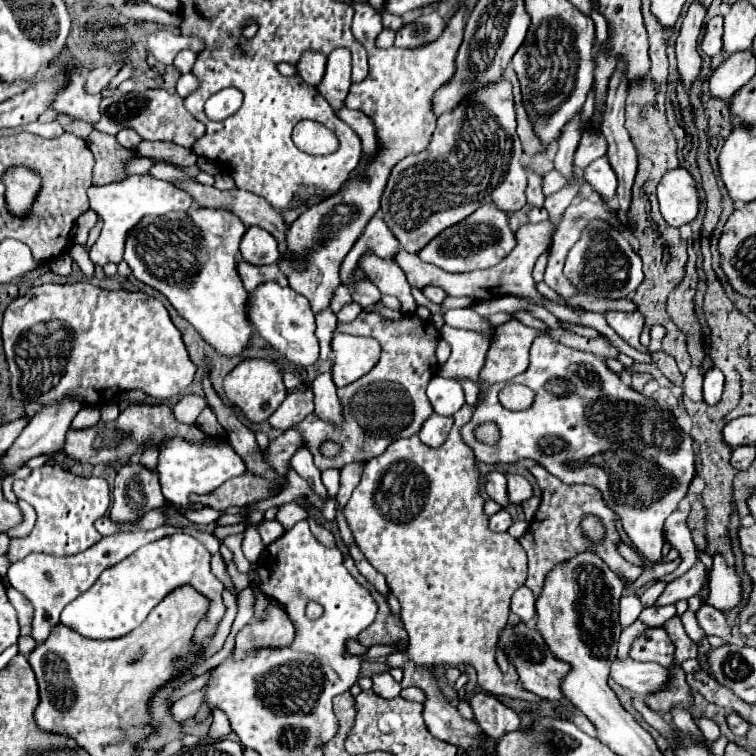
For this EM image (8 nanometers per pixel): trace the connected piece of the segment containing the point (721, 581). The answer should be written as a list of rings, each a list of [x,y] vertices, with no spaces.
[[[720,555],[714,557],[714,567],[710,571],[710,595],[708,605],[728,611],[742,601],[740,577],[736,575],[734,567],[728,567]]]

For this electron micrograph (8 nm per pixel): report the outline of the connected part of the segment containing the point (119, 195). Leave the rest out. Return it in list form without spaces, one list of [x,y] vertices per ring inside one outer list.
[[[128,175],[122,181],[114,181],[102,187],[90,187],[88,191],[90,209],[94,209],[102,219],[104,227],[98,237],[98,241],[90,249],[90,259],[94,265],[106,265],[106,263],[120,263],[124,255],[124,243],[130,233],[130,229],[146,215],[166,215],[170,211],[186,211],[192,205],[192,199],[178,187],[174,187],[168,181],[154,179],[152,175]]]

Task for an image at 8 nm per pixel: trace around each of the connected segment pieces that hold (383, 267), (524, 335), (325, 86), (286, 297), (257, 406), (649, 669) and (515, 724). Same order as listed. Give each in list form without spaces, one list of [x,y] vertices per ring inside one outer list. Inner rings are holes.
[[[368,255],[362,257],[362,269],[366,271],[366,277],[380,289],[380,293],[394,295],[402,303],[402,313],[412,315],[416,311],[416,301],[412,297],[412,289],[406,283],[406,277],[402,275],[402,269],[390,261],[390,259],[380,259],[378,255]]]
[[[516,319],[496,327],[492,345],[486,355],[486,365],[480,371],[480,383],[490,387],[500,381],[512,381],[528,367],[528,351],[538,329],[530,329]]]
[[[344,49],[332,51],[326,63],[326,75],[318,85],[320,95],[332,105],[332,109],[342,109],[348,89],[350,89],[350,53]]]
[[[264,283],[250,295],[250,321],[256,331],[296,367],[310,367],[318,361],[318,337],[316,323],[306,297],[280,287],[278,283]]]
[[[250,359],[250,361],[242,361],[240,365],[236,365],[234,371],[224,377],[224,393],[226,393],[228,403],[232,407],[238,407],[250,423],[262,423],[284,401],[286,387],[282,383],[280,369],[272,361]]]
[[[626,657],[612,661],[610,677],[634,695],[644,697],[652,691],[658,691],[658,687],[668,681],[668,669],[660,667],[658,663],[642,663]]]
[[[476,693],[470,699],[470,707],[480,729],[492,739],[498,739],[498,735],[504,735],[506,731],[516,731],[520,727],[518,713],[488,693]]]

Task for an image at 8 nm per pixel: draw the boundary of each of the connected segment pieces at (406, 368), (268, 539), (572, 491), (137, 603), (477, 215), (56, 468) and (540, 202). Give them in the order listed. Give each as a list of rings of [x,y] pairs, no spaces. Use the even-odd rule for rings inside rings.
[[[360,313],[352,323],[338,325],[336,331],[350,335],[374,337],[382,345],[380,361],[362,379],[340,387],[338,397],[344,409],[344,425],[330,427],[322,423],[314,413],[308,415],[296,429],[302,431],[314,463],[320,471],[330,467],[344,467],[352,461],[368,461],[382,453],[382,443],[392,443],[402,437],[418,435],[424,421],[434,413],[430,401],[426,399],[426,385],[438,373],[438,363],[434,357],[440,331],[418,317],[404,317],[402,321],[390,321],[378,313]],[[324,441],[334,441],[340,445],[340,455],[324,457],[320,447]]]
[[[266,521],[264,527],[260,527],[260,535],[264,545],[270,545],[274,539],[278,539],[284,533],[284,527],[278,521]]]
[[[532,465],[528,471],[534,475],[534,479],[536,479],[540,491],[542,491],[540,507],[538,507],[538,511],[536,511],[532,523],[530,523],[530,529],[528,529],[528,533],[524,537],[520,537],[520,543],[522,543],[522,547],[528,553],[526,587],[534,593],[534,597],[540,597],[546,577],[556,565],[576,557],[580,551],[585,550],[594,551],[622,581],[636,581],[640,577],[642,567],[628,563],[620,555],[618,543],[622,543],[622,539],[620,539],[620,533],[616,531],[616,513],[602,503],[602,497],[598,495],[598,491],[594,487],[590,487],[590,485],[564,485],[562,481],[554,479],[554,475],[550,475],[540,465]],[[588,513],[598,515],[604,521],[604,525],[606,525],[606,541],[602,545],[590,547],[584,541],[582,533],[580,533],[578,523],[580,523],[582,515],[588,515]]]
[[[170,535],[148,543],[124,561],[108,567],[102,571],[94,587],[86,591],[86,595],[78,595],[78,599],[64,607],[60,621],[84,637],[114,639],[136,629],[172,589],[182,585],[192,585],[196,591],[210,599],[210,607],[196,625],[192,637],[196,645],[204,645],[204,641],[216,633],[226,613],[226,605],[222,603],[222,583],[210,573],[208,551],[190,535]]]
[[[488,203],[488,205],[478,207],[478,211],[474,211],[464,221],[460,221],[454,227],[448,227],[440,235],[436,235],[426,247],[422,247],[418,251],[418,257],[426,263],[442,267],[444,271],[462,273],[462,271],[488,269],[488,267],[498,265],[506,257],[506,251],[510,251],[514,247],[514,243],[516,243],[516,239],[508,227],[506,213]]]
[[[42,465],[32,471],[28,479],[16,479],[12,491],[18,499],[26,499],[38,513],[36,525],[28,537],[10,539],[6,557],[10,563],[24,559],[30,553],[46,555],[74,555],[96,545],[102,535],[96,531],[96,519],[104,517],[110,507],[110,489],[102,477],[78,477],[62,465]]]
[[[528,173],[528,187],[526,187],[526,203],[530,207],[544,207],[544,195],[540,189],[540,177],[536,173]]]

